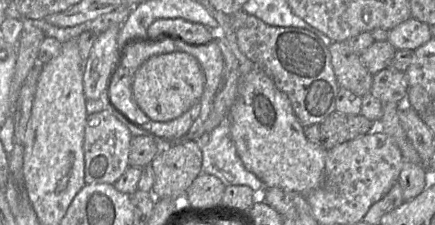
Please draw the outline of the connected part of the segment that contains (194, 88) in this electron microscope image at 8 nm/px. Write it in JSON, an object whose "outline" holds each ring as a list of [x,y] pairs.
{"outline":[[[173,52],[151,57],[135,73],[131,99],[156,122],[172,121],[200,102],[205,87],[205,75],[198,60],[185,52]]]}

